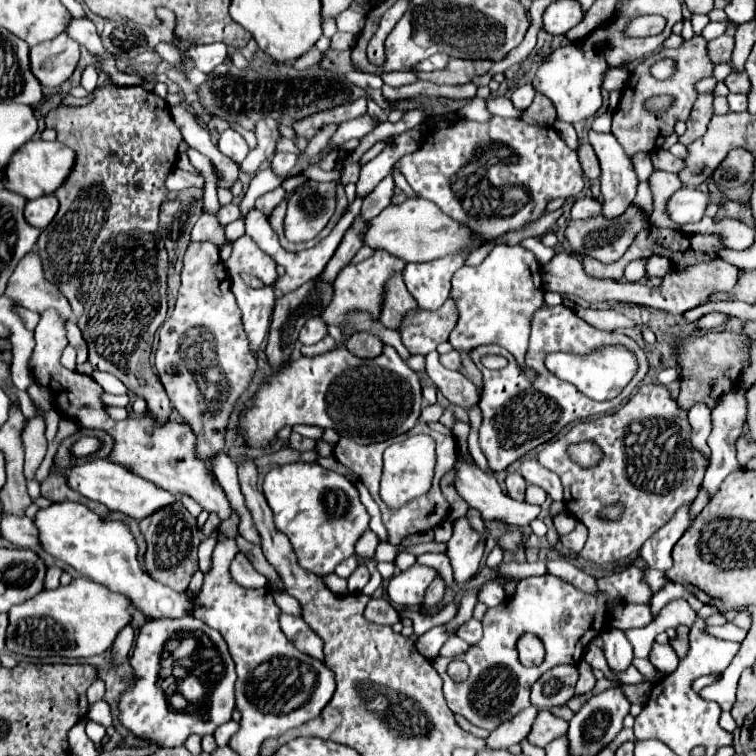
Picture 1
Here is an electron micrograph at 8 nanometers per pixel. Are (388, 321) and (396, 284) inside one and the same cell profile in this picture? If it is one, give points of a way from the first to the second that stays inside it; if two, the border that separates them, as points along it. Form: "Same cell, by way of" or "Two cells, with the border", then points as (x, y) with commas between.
Same cell, by way of (389, 303)

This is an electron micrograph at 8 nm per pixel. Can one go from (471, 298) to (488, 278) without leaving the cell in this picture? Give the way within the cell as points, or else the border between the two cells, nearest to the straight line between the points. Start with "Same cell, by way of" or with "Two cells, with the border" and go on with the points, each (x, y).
Same cell, by way of (482, 294)

